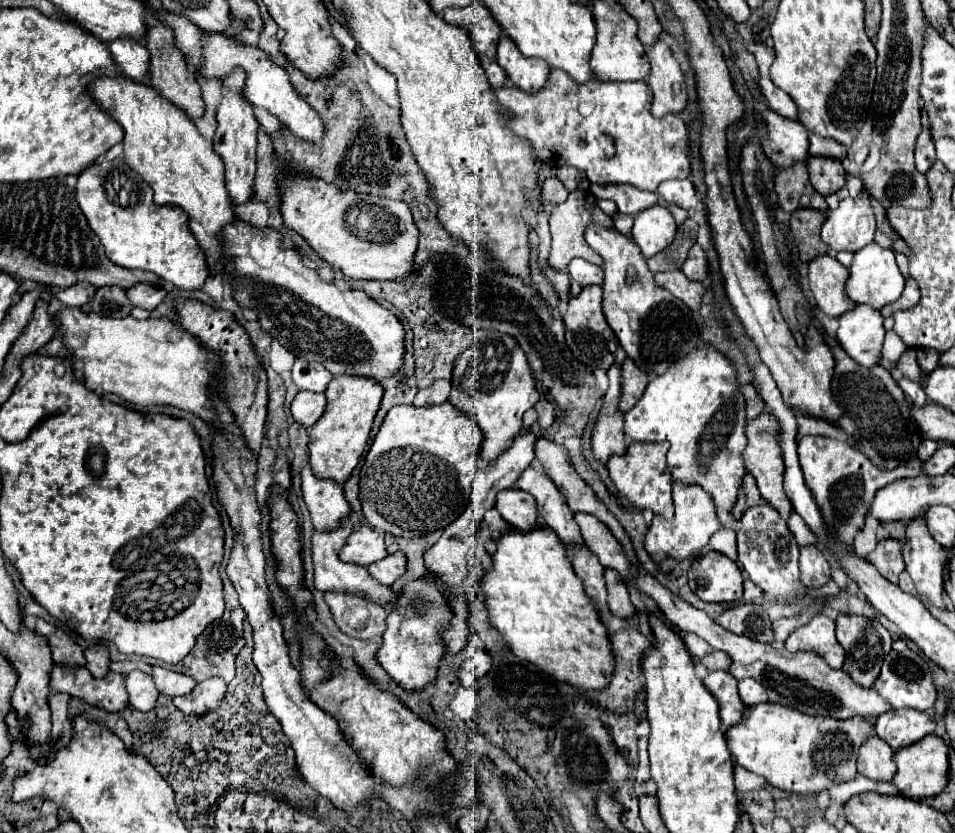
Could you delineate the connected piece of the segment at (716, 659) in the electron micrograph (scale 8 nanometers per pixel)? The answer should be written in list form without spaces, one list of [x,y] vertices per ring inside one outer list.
[[[712,652],[708,656],[704,656],[700,660],[700,664],[706,668],[706,670],[728,670],[730,668],[730,658],[728,654],[724,652]]]

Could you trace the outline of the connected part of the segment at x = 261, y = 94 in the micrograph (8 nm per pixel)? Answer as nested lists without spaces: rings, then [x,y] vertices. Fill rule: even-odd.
[[[164,10],[158,12],[158,18],[170,26],[176,34],[176,44],[184,50],[188,64],[196,66],[196,70],[200,72],[200,76],[204,80],[210,78],[218,78],[220,82],[236,68],[242,66],[246,70],[246,88],[244,88],[244,96],[248,98],[248,102],[252,106],[262,106],[266,110],[270,110],[280,124],[288,126],[298,138],[310,140],[310,142],[318,142],[320,134],[324,134],[324,124],[320,122],[320,116],[316,114],[316,110],[312,110],[292,88],[290,80],[288,80],[288,72],[280,66],[276,66],[260,48],[252,48],[246,46],[240,40],[234,40],[230,36],[224,34],[206,34],[200,28],[192,26],[186,18],[182,16],[174,16],[168,14]]]

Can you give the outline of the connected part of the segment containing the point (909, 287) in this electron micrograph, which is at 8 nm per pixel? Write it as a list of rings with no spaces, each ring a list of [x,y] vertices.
[[[908,276],[908,278],[906,278],[906,290],[902,292],[902,296],[900,296],[896,302],[884,306],[882,308],[882,314],[884,314],[884,316],[892,316],[892,314],[898,312],[898,310],[908,310],[908,308],[916,306],[918,300],[920,300],[918,284],[916,284],[916,280],[912,280],[912,276]]]

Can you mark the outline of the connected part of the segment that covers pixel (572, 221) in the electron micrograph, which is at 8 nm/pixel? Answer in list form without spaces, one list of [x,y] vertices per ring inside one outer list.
[[[574,190],[570,192],[568,200],[558,204],[550,216],[550,232],[552,232],[552,252],[550,252],[550,264],[562,272],[568,268],[568,262],[572,258],[584,258],[596,266],[602,266],[602,258],[586,244],[584,240],[584,230],[588,224],[602,224],[602,226],[612,226],[612,218],[608,214],[604,214],[598,204],[596,204],[596,198],[592,192],[584,192],[584,190]]]

